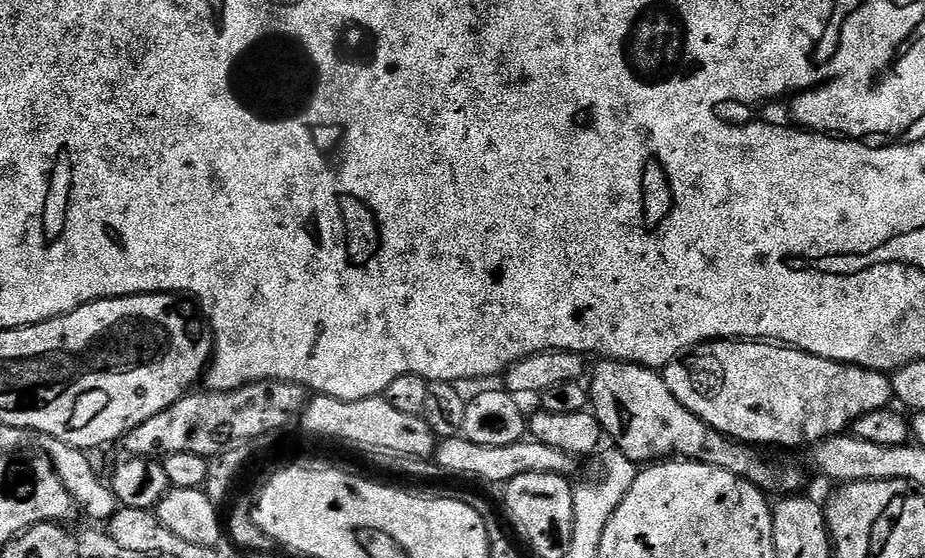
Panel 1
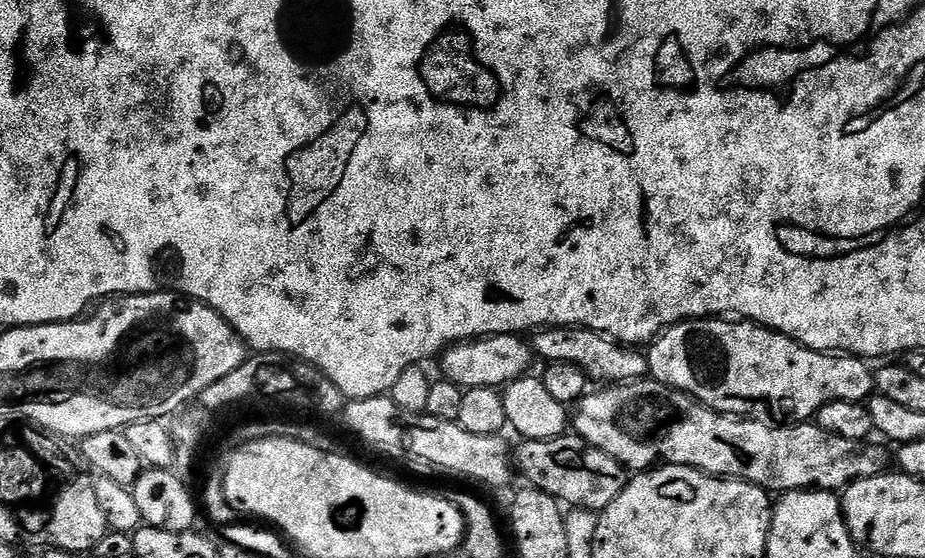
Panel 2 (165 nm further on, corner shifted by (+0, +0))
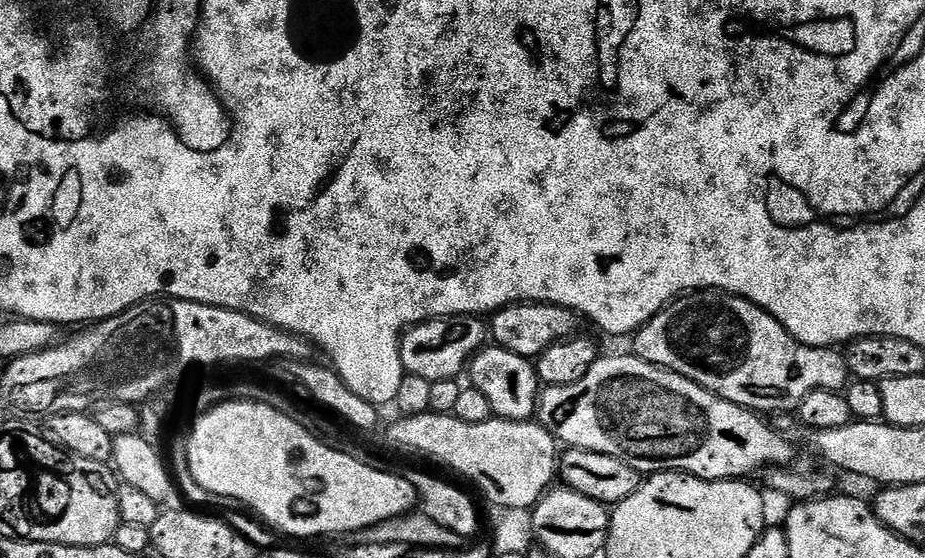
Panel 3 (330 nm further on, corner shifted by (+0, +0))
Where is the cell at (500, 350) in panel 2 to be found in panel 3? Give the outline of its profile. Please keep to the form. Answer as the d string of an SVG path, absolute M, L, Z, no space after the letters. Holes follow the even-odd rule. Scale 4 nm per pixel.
M439 316L436 320L427 320L421 324L415 324L400 337L400 357L405 373L418 378L426 378L430 383L443 380L457 379L460 371L469 367L470 361L481 348L490 340L490 328L479 316Z

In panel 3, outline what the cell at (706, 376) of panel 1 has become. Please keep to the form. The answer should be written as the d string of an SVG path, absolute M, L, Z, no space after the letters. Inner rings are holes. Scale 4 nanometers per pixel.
M712 290L685 294L666 305L651 322L635 333L635 355L659 368L682 374L715 396L750 408L757 414L792 414L814 390L844 392L850 383L848 367L836 348L815 348L795 340L766 310L741 296L720 295Z

